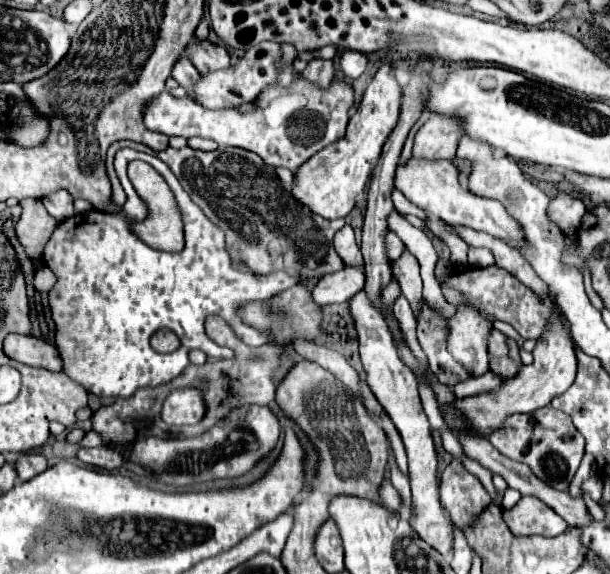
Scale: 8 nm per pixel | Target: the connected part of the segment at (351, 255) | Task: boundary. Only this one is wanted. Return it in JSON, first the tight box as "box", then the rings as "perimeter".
{"box":[334,225,362,267],"perimeter":[[[344,225],[342,231],[336,233],[334,249],[338,251],[338,255],[342,257],[342,261],[346,265],[358,267],[358,263],[362,263],[362,253],[360,253],[360,247],[356,245],[356,241],[354,241],[354,231],[352,231],[350,225]]]}

